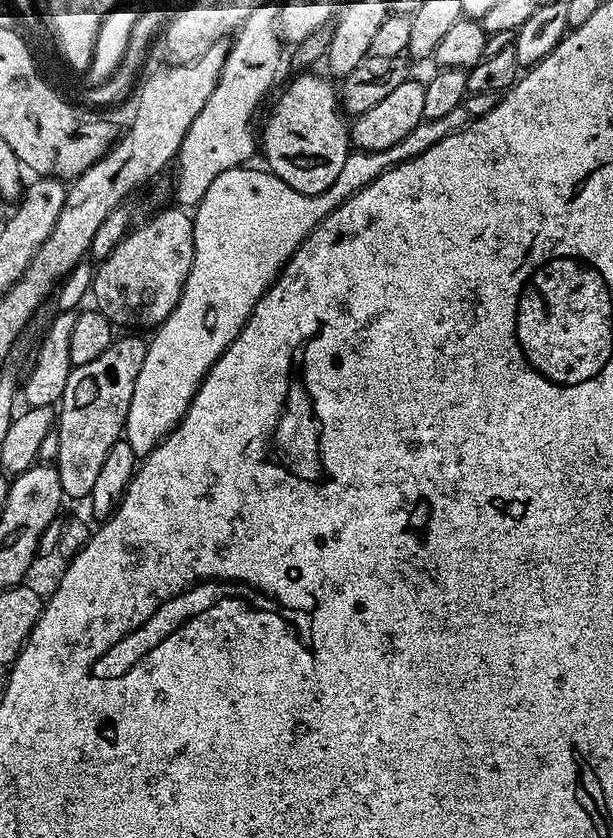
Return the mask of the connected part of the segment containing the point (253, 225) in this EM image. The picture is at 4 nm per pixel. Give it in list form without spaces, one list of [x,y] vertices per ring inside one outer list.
[[[463,105],[456,107],[446,117],[421,121],[418,127],[410,132],[390,150],[380,152],[351,151],[341,173],[335,178],[332,186],[320,195],[306,195],[287,186],[271,172],[262,169],[252,170],[250,166],[231,168],[218,174],[218,178],[210,184],[210,188],[197,204],[193,215],[195,254],[192,259],[190,274],[184,283],[184,292],[175,310],[166,317],[163,324],[155,329],[153,340],[147,341],[148,353],[146,362],[142,362],[142,370],[138,374],[138,382],[134,382],[134,398],[130,398],[130,410],[126,414],[123,439],[133,447],[137,458],[145,458],[159,446],[164,439],[180,424],[196,397],[200,384],[218,362],[220,355],[234,342],[234,338],[244,329],[249,314],[254,306],[263,298],[269,287],[275,283],[281,269],[288,263],[301,242],[344,201],[348,201],[360,189],[390,168],[404,160],[412,160],[420,156],[432,145],[453,132],[465,127],[470,115]]]

